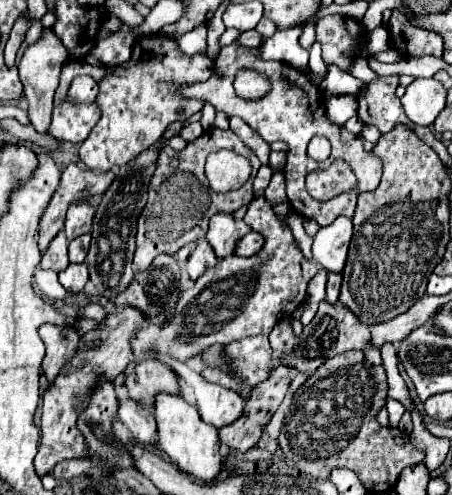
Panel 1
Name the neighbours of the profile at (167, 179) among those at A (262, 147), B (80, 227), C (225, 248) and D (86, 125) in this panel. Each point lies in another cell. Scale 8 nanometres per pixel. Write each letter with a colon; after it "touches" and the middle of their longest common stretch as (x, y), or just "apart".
A: touches (246, 145)
B: apart
C: touches (212, 217)
D: apart

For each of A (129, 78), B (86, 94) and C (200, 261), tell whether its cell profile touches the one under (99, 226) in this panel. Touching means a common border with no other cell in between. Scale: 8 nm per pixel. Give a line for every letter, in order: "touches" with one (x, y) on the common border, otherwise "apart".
A: touches (136, 157)
B: apart
C: apart

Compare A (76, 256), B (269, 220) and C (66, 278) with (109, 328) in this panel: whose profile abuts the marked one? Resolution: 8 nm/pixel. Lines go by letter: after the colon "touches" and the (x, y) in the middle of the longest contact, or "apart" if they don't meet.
A: apart
B: touches (131, 340)
C: apart

